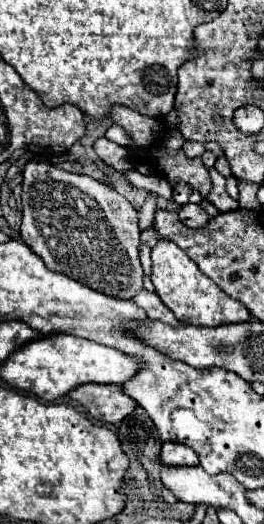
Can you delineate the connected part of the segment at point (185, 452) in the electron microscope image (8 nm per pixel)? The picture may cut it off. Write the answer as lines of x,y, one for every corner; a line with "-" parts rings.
168,441
168,443
162,445
160,461
162,461
164,465
168,465
168,467
182,467
182,465
192,467
192,465
198,463
198,457
196,457
196,453
192,453
190,447
184,447
184,445
180,445
180,443

